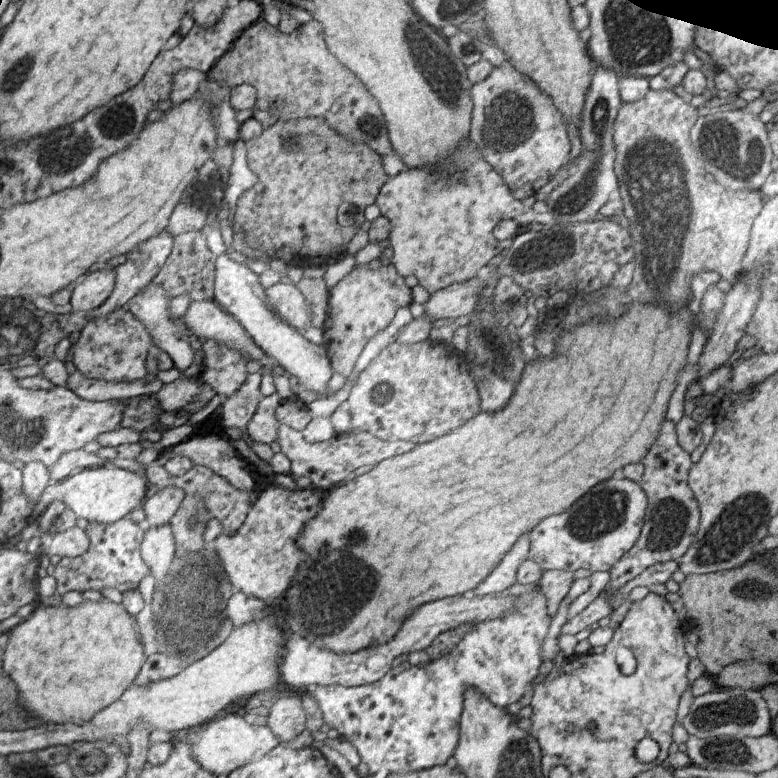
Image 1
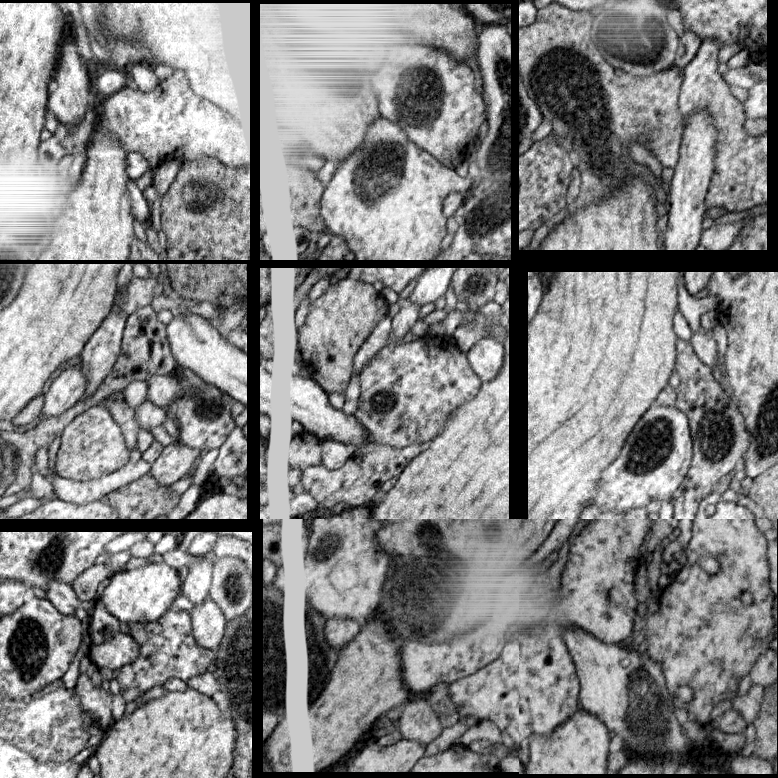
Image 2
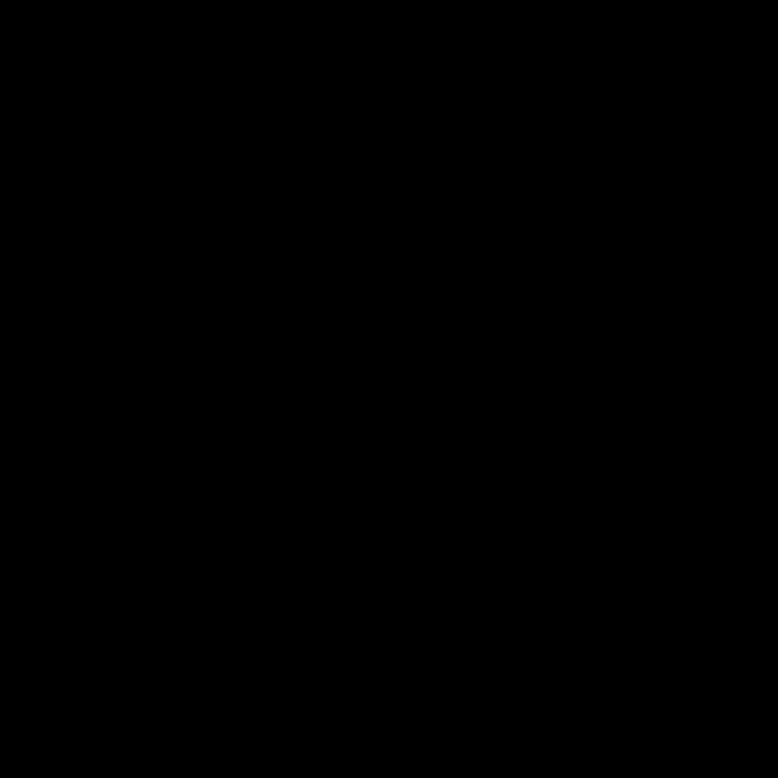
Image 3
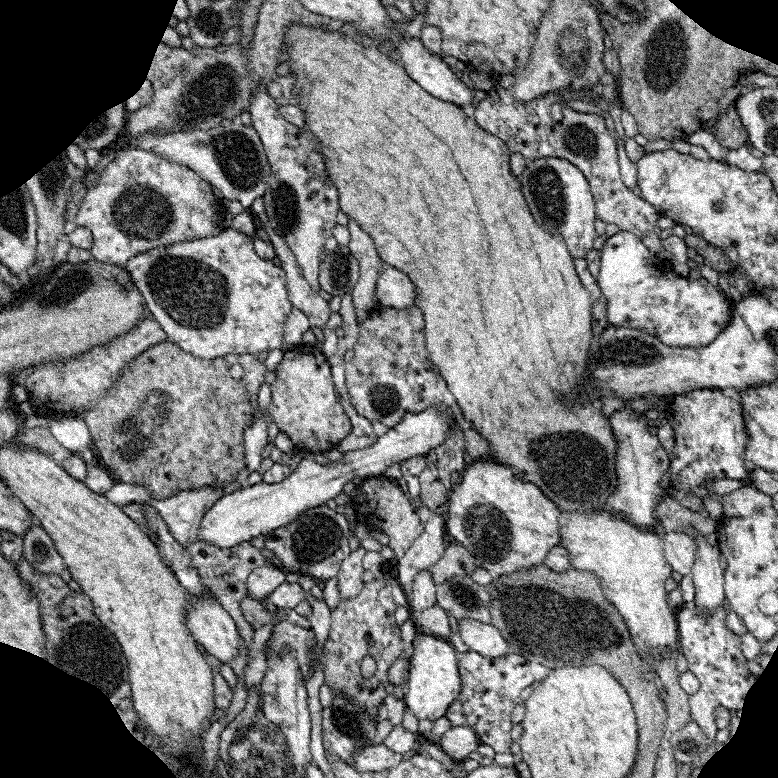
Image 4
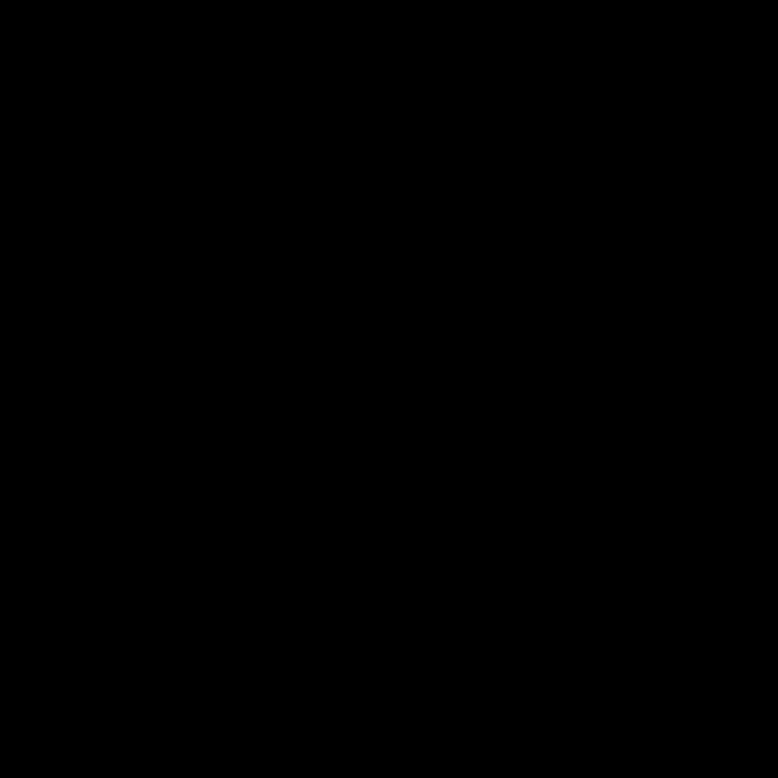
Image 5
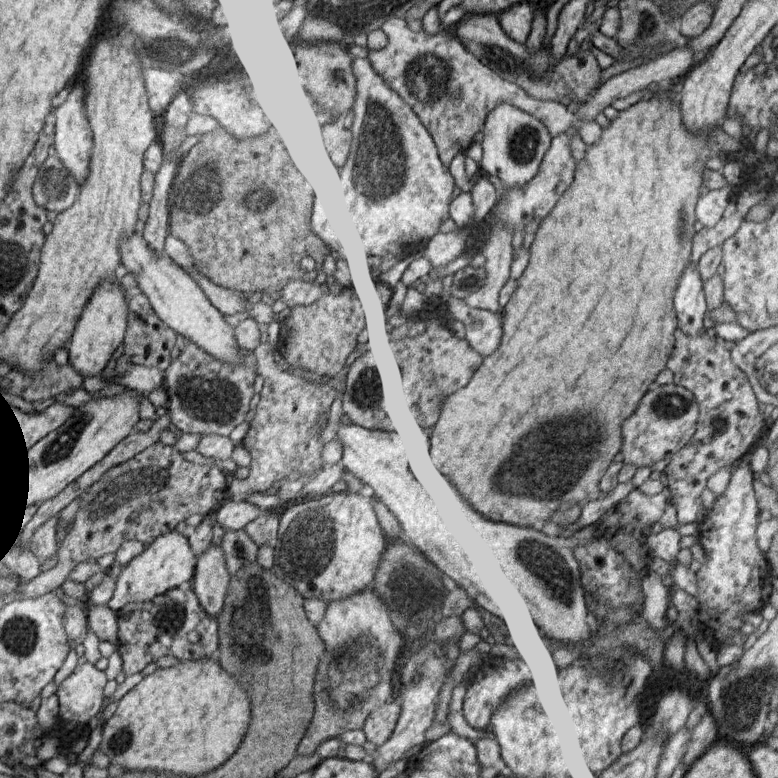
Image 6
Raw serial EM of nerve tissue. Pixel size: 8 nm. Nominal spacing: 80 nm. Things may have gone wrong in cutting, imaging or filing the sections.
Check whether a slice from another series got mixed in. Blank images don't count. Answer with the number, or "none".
none

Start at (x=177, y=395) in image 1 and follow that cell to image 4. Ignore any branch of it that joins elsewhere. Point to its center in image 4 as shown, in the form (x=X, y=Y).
(x=349, y=576)

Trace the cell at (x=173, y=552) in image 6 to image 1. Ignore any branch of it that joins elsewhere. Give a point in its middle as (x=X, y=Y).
(x=104, y=495)

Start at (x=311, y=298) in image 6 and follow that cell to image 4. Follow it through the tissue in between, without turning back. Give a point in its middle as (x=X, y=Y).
(x=256, y=436)

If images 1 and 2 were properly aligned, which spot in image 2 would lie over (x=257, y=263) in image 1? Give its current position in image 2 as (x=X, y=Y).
(x=205, y=319)

